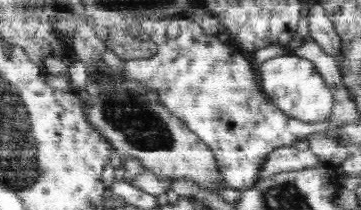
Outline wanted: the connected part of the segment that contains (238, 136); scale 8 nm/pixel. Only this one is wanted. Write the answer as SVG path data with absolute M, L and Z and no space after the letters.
M184 16L145 19L137 28L150 35L159 51L150 59L126 62L121 77L154 90L159 101L209 146L222 177L220 192L227 187L242 191L254 186L265 157L274 149L293 145L308 134L339 131L329 118L302 122L286 116L258 86L258 72L250 60L230 42L221 42L216 35L206 34L194 20Z

